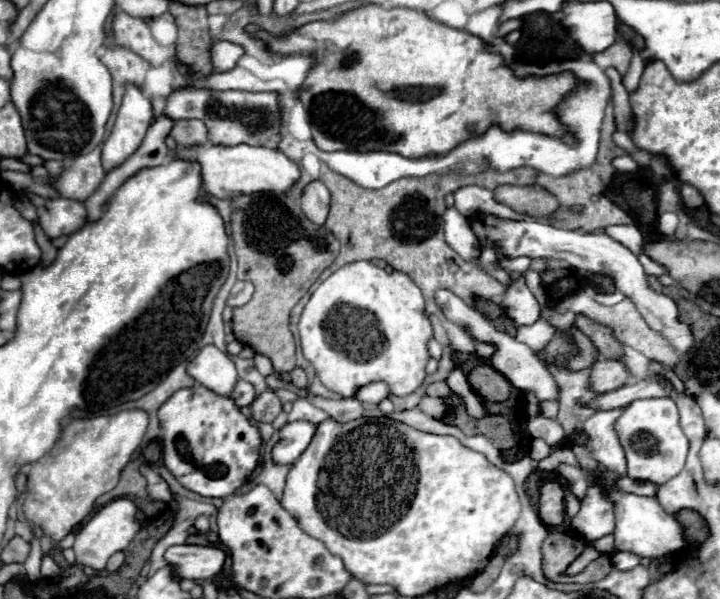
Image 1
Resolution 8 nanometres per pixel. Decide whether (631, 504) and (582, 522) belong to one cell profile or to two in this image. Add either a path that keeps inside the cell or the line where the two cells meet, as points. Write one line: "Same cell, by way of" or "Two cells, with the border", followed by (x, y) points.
Two cells, with the border (613, 534), (615, 529), (615, 505), (612, 501), (612, 498), (609, 496), (611, 492), (633, 493), (639, 496), (656, 496)

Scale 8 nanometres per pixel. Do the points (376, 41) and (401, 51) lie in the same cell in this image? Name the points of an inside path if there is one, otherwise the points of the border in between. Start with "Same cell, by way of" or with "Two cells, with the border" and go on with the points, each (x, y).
Same cell, by way of (387, 46)

